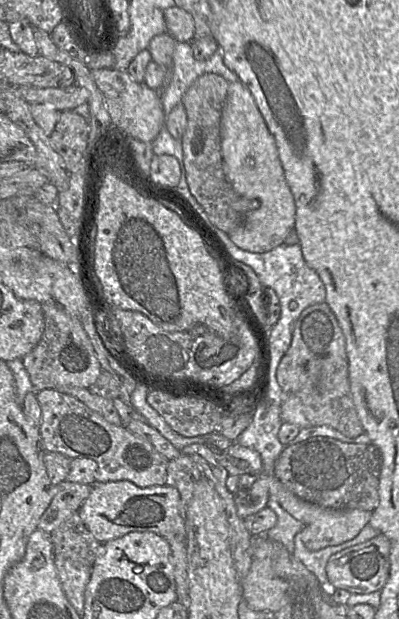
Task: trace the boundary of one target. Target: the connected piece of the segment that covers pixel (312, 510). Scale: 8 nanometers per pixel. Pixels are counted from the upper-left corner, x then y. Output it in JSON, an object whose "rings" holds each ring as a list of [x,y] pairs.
{"rings":[[[264,471],[258,473],[260,478],[267,480],[269,499],[276,500],[295,519],[301,521],[304,526],[300,530],[302,542],[310,551],[316,551],[328,546],[338,545],[356,537],[359,532],[369,523],[372,511],[360,509],[334,510],[324,508],[307,502],[290,492],[273,474]]]}

